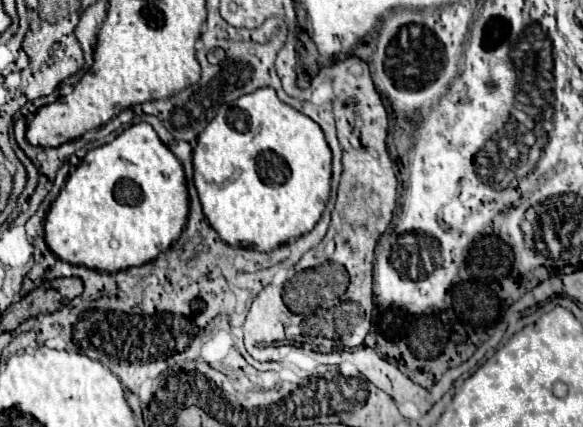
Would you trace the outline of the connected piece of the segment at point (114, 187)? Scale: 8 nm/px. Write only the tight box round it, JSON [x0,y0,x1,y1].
[44,123,188,273]

